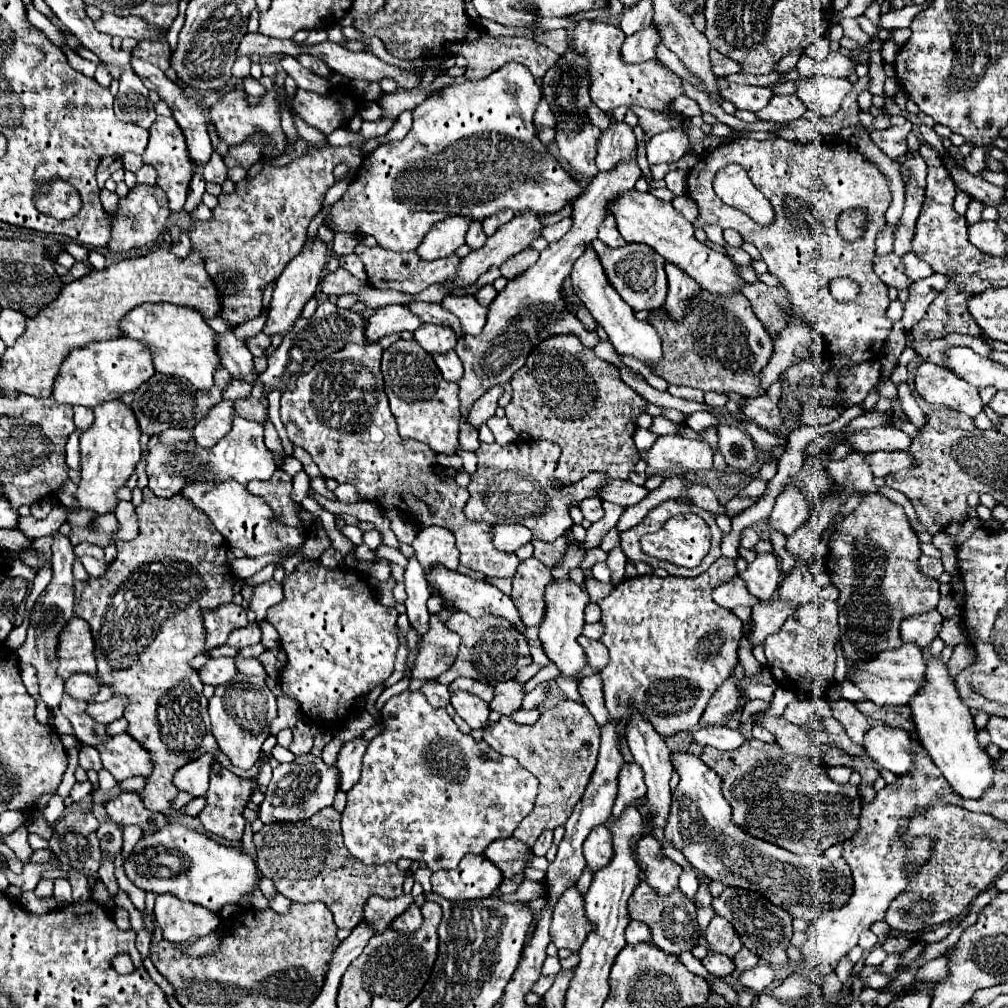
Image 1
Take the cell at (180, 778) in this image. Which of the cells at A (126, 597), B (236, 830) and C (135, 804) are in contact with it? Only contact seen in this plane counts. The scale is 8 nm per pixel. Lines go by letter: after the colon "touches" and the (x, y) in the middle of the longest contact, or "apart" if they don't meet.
A: touches (190, 762)
B: touches (209, 778)
C: apart

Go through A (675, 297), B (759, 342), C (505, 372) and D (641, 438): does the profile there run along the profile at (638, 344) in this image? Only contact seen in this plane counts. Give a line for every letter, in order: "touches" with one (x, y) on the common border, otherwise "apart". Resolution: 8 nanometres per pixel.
A: apart
B: touches (659, 339)
C: touches (578, 257)
D: apart

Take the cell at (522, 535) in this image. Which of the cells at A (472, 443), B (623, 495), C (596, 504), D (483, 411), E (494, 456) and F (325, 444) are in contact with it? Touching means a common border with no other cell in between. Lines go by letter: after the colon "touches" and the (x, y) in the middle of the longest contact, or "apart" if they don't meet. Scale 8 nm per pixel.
A: apart
B: apart
C: apart
D: apart
E: touches (518, 524)
F: touches (495, 546)

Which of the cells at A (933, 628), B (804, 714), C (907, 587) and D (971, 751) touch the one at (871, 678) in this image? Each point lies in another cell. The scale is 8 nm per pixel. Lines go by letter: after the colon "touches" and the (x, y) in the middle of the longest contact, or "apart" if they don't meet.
A: touches (914, 644)
B: apart
C: touches (876, 654)
D: touches (923, 676)

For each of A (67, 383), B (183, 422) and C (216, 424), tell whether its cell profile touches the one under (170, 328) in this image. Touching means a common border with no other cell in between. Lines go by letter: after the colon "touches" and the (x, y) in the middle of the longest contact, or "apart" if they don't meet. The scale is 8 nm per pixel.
A: touches (144, 348)
B: touches (207, 388)
C: apart

